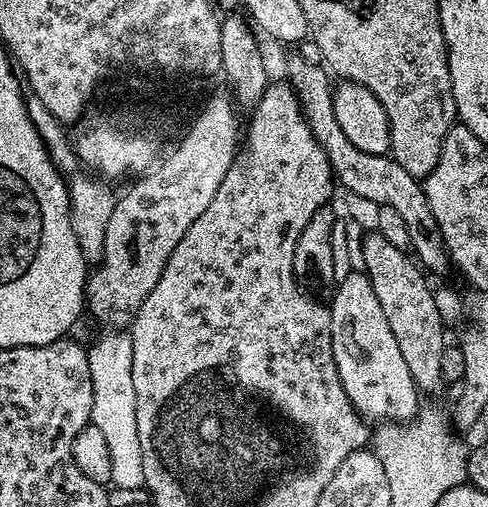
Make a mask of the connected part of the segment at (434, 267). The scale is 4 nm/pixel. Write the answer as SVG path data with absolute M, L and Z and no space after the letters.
M299 55L292 57L286 65L285 76L294 92L298 94L298 102L302 105L302 113L312 135L316 135L320 147L324 147L328 155L328 163L334 171L337 184L341 188L343 185L348 191L347 194L368 199L378 206L393 207L404 218L404 224L408 227L408 236L412 239L412 253L418 265L430 275L444 272L448 269L446 248L436 227L436 215L432 215L432 207L428 207L422 181L408 175L408 171L404 171L404 167L400 167L400 163L396 163L393 157L366 154L354 147L341 131L333 113L334 90L332 82L330 83L331 74L321 64L313 65Z

